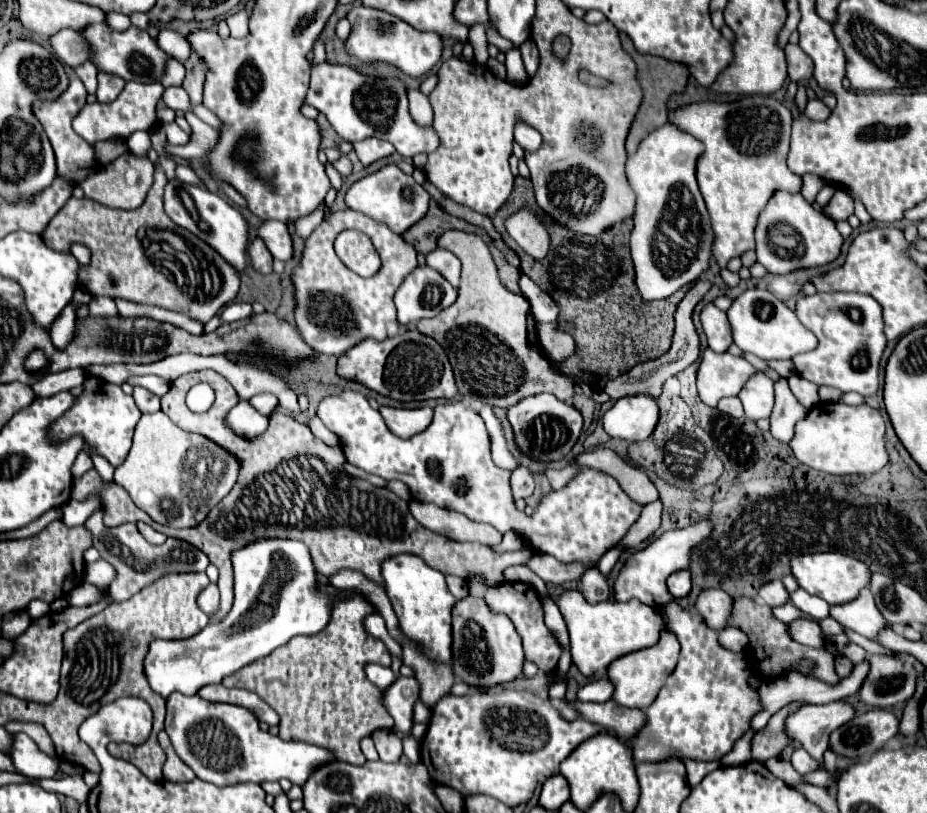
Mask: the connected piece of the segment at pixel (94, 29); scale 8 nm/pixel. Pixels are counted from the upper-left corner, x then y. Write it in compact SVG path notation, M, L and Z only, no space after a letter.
M94 23L88 25L86 29L80 31L80 35L88 41L90 45L90 61L104 73L112 73L122 77L124 81L140 81L140 83L154 83L160 79L160 73L164 69L164 63L168 55L154 43L154 39L138 29L138 27L128 27L126 31L114 31L104 23Z

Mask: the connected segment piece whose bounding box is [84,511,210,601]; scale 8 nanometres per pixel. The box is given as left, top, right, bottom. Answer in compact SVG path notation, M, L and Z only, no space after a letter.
M100 511L92 513L84 527L92 533L92 545L100 551L102 559L108 561L114 569L116 569L116 581L110 585L110 595L114 597L114 601L126 601L132 595L136 595L138 591L142 591L146 585L158 581L162 575L166 573L190 573L190 571L206 571L210 561L208 557L194 545L190 545L188 541L180 541L180 539L172 539L168 537L166 543L162 545L152 545L148 543L142 533L136 529L136 525L124 523L120 527L106 527L102 523L102 515Z

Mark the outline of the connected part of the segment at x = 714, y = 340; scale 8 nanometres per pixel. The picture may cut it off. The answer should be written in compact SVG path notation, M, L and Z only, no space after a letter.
M710 303L702 311L702 325L704 325L704 333L710 349L714 353L726 353L728 347L734 343L726 313L720 311L714 303Z

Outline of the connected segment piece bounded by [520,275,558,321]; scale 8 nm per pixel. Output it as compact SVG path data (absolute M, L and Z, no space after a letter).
M526 275L520 277L520 289L530 299L532 313L534 313L536 321L554 321L554 319L558 319L558 307L554 303L554 299L544 289L540 289L530 277L526 277Z

